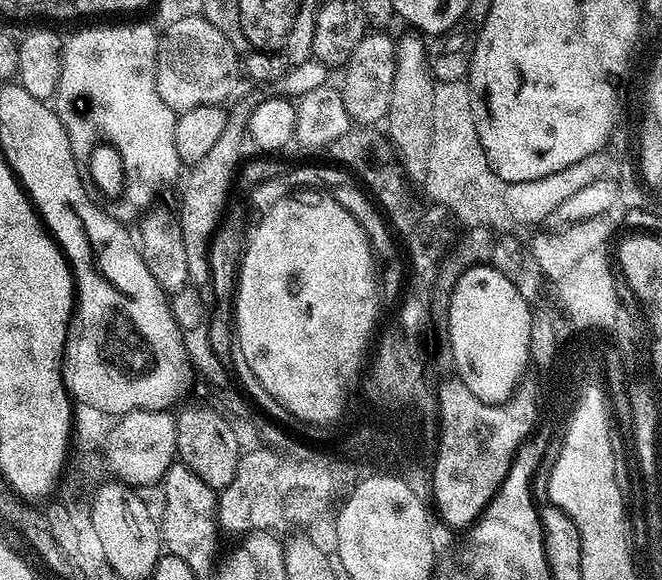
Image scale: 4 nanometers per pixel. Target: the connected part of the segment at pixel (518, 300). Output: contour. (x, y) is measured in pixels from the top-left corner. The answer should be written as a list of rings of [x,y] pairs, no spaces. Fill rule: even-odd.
[[[476,264],[473,268],[466,269],[461,276],[455,277],[451,290],[446,327],[450,334],[455,375],[470,388],[472,394],[482,398],[482,402],[500,404],[504,400],[509,400],[510,378],[515,377],[519,367],[530,363],[528,350],[533,347],[533,309],[526,302],[526,298],[522,298],[522,294],[514,290],[514,282],[510,282],[506,274],[502,274],[497,268],[491,268],[488,264]]]

